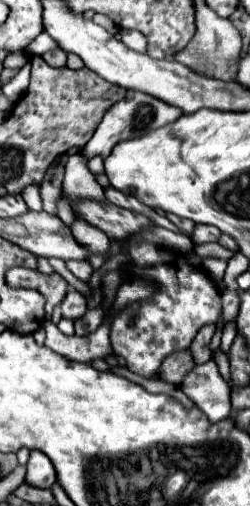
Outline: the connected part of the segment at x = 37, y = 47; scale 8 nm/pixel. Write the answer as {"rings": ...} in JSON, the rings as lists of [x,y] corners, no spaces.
{"rings":[[[43,31],[34,41],[32,41],[25,52],[28,55],[43,55],[45,52],[59,48],[58,44]]]}

